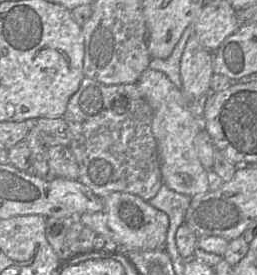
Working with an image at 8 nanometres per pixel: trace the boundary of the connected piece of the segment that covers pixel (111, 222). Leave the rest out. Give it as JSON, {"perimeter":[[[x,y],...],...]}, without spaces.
{"perimeter":[[[112,192],[104,200],[104,208],[99,212],[81,214],[84,226],[92,229],[97,235],[110,237],[117,246],[115,249],[128,254],[130,251],[146,251],[165,248],[169,218],[166,213],[151,206],[141,197],[125,192]]]}

